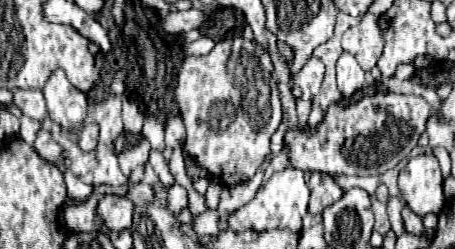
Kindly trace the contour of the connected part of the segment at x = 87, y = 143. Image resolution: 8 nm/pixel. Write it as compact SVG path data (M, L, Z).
M84 125L80 131L80 139L78 145L82 151L94 151L98 143L98 127L96 125Z

